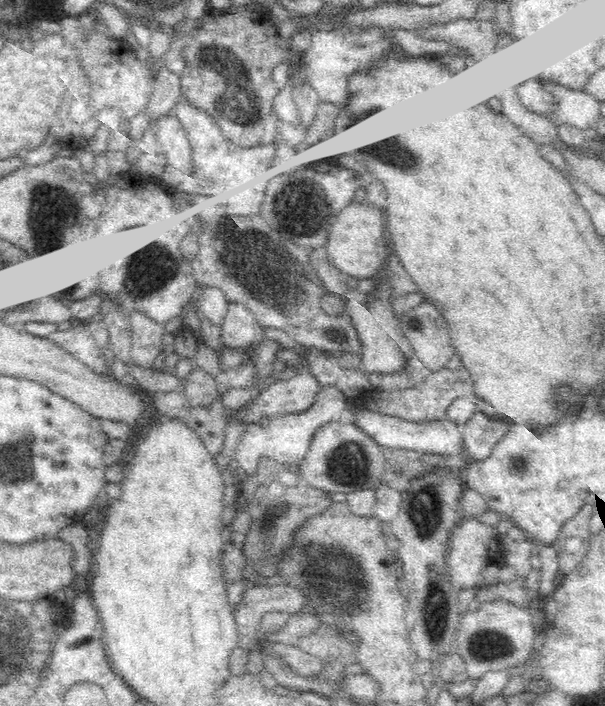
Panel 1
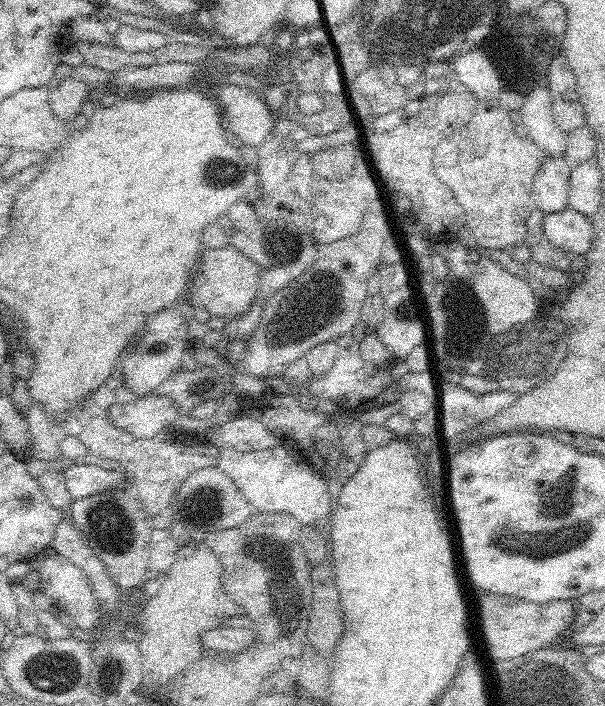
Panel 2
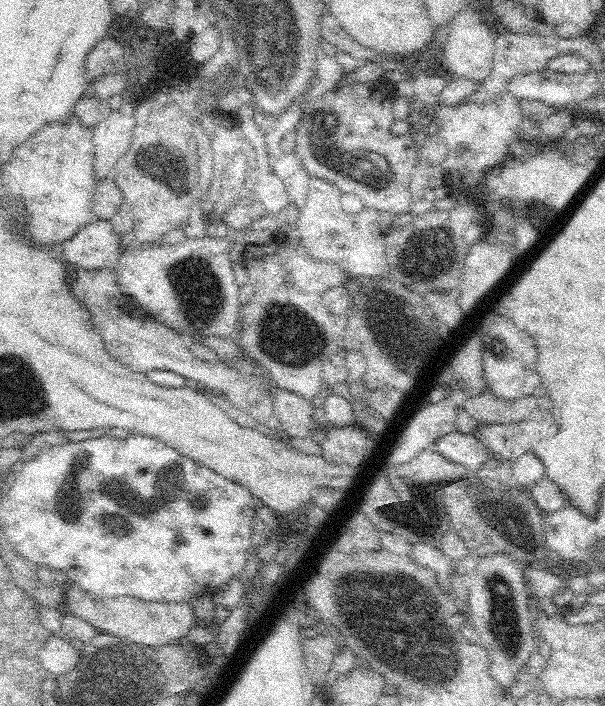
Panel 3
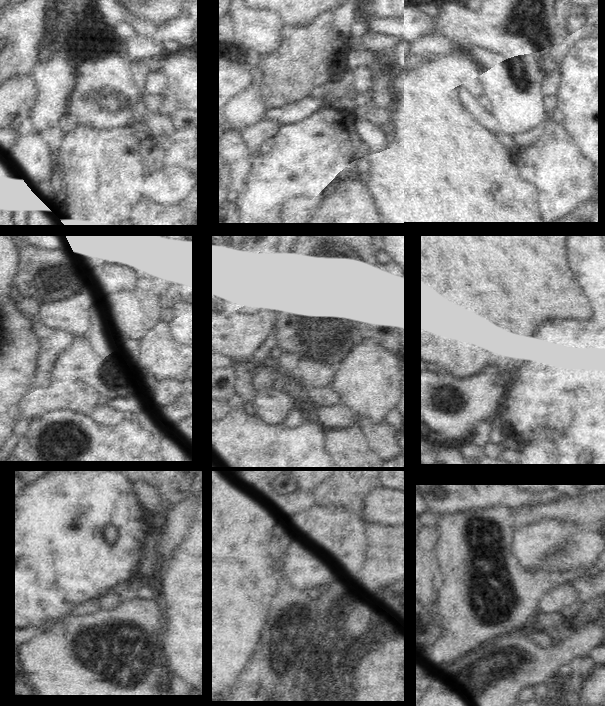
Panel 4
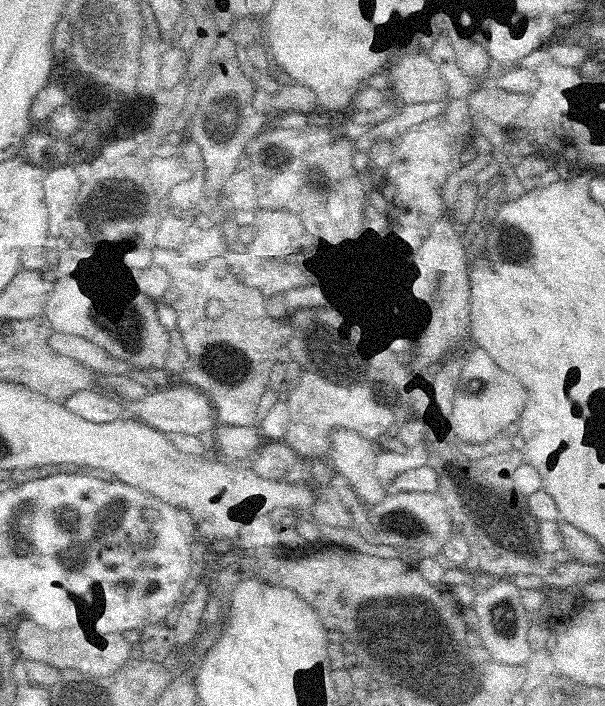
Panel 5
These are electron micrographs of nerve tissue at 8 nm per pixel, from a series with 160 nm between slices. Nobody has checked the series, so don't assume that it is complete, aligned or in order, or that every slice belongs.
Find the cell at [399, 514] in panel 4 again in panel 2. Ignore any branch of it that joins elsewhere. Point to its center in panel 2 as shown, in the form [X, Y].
[246, 434]

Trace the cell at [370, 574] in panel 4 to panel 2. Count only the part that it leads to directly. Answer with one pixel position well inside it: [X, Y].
[158, 463]

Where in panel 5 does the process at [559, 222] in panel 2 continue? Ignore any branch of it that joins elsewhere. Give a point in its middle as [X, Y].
[25, 299]

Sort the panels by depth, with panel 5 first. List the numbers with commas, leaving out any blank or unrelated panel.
5, 3, 1, 2, 4

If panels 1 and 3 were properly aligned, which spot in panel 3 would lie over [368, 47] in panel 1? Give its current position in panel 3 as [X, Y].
[494, 108]

